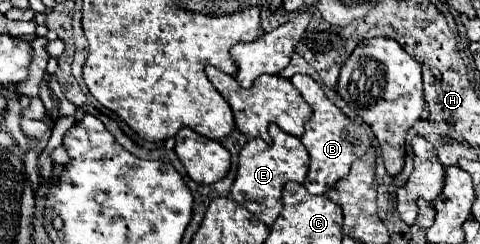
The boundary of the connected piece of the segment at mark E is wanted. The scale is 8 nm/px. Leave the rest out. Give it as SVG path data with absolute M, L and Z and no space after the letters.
M270 125L272 145L266 145L262 139L248 141L238 159L238 173L230 189L230 197L254 213L262 223L272 225L282 211L282 187L286 181L302 183L308 173L308 151L298 137L284 133L278 125Z

